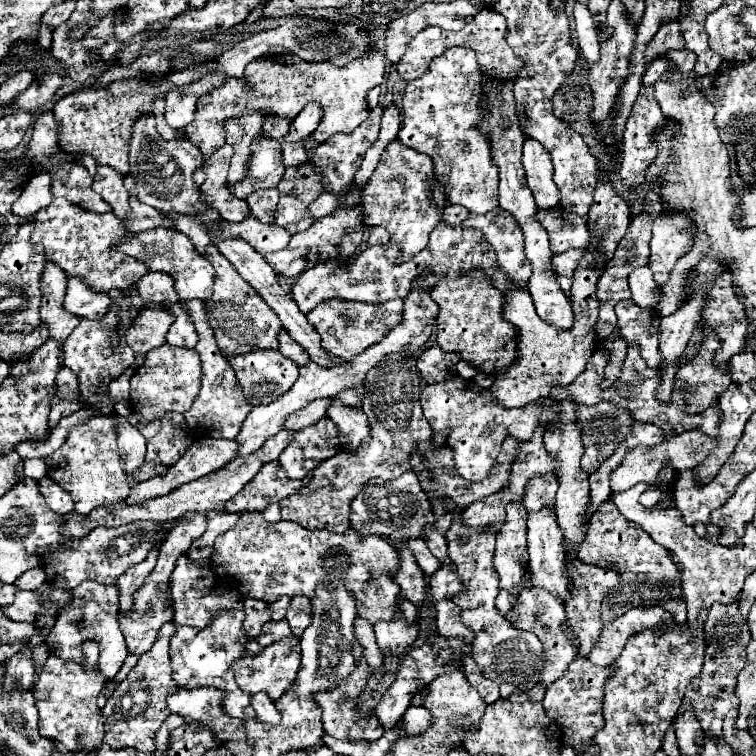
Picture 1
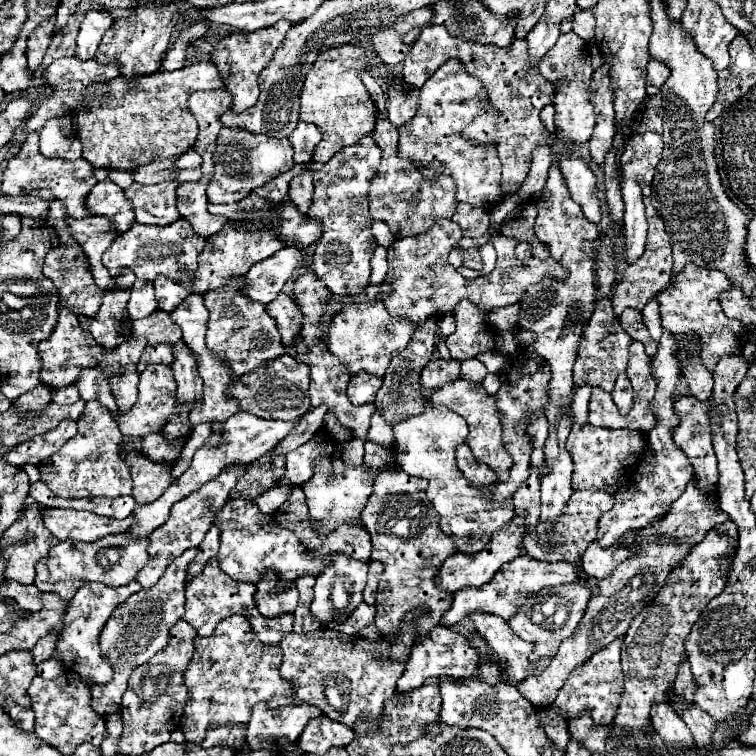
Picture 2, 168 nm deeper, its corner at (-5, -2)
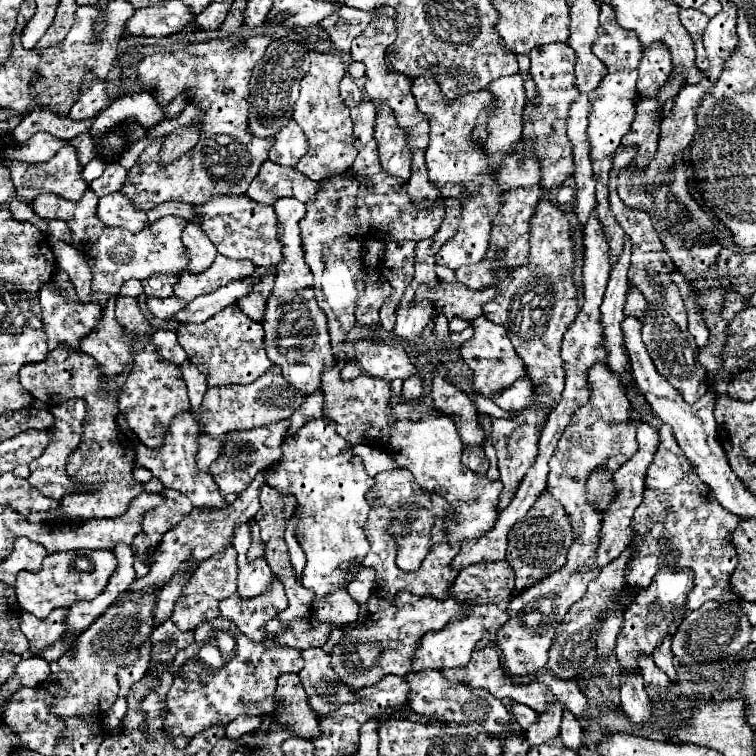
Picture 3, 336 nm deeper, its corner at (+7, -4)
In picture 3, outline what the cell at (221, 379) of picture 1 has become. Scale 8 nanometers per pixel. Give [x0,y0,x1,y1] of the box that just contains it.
[146,296,186,318]

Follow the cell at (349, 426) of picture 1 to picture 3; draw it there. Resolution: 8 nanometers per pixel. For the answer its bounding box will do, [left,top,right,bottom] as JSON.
[264,198,336,396]

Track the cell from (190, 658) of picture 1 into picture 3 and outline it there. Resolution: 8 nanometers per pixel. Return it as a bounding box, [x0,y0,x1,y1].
[164,618,304,738]

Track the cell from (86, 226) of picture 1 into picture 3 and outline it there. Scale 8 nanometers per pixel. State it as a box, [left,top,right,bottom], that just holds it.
[40,278,98,350]

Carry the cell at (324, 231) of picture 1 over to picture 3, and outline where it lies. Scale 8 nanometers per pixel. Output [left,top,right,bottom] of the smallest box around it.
[172,276,258,324]

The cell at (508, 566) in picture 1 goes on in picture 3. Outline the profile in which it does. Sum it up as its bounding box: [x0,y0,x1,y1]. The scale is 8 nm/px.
[492,398,546,506]

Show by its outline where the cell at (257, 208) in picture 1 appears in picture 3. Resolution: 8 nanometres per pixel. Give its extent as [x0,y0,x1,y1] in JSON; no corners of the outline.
[246,160,318,204]

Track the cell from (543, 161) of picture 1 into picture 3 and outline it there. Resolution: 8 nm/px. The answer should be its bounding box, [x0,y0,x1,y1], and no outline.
[484,200,580,414]

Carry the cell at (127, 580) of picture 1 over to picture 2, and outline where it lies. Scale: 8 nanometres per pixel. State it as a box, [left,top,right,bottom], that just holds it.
[136,466,246,588]

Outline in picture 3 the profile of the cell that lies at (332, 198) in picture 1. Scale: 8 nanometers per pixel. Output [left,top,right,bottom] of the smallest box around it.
[196,196,282,266]

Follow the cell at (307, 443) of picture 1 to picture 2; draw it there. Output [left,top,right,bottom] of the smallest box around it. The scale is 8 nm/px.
[278,438,324,486]

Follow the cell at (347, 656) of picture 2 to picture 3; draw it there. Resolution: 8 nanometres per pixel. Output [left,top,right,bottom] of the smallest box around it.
[298,648,360,716]

